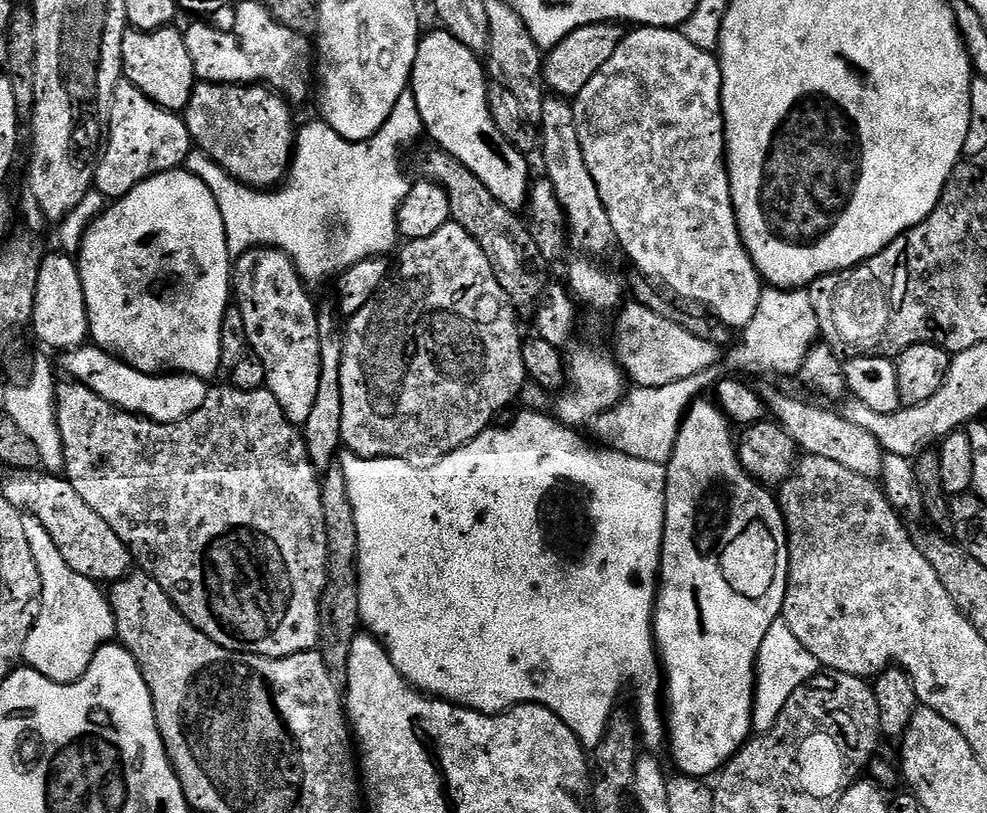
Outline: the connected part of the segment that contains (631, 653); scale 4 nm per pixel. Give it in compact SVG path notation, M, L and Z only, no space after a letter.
M524 410L521 416L513 422L509 428L489 427L487 432L481 436L476 436L469 444L463 444L458 450L443 456L434 466L419 468L410 466L410 462L383 456L382 458L366 458L365 456L355 456L353 452L345 451L339 457L338 466L346 478L346 490L350 490L350 506L354 506L354 522L358 526L358 562L357 570L360 571L360 618L363 627L371 635L381 641L384 649L387 650L389 658L394 662L394 666L402 674L402 678L407 680L413 688L419 688L421 692L437 697L441 700L449 700L452 704L461 704L463 708L473 708L475 712L487 712L489 714L499 714L515 708L518 704L540 704L546 710L550 710L566 726L570 726L572 733L580 739L580 747L585 750L594 750L598 742L604 737L604 732L608 729L608 719L612 717L614 709L617 707L616 699L620 696L620 691L627 684L632 684L636 691L636 708L634 707L634 719L638 725L639 735L642 737L642 744L648 750L656 750L659 744L663 745L666 740L666 720L662 715L662 664L658 659L658 649L654 639L654 613L656 611L656 594L658 591L658 573L660 571L660 547L664 541L664 498L658 494L657 486L662 486L668 481L668 470L663 464L654 462L640 461L638 458L628 457L624 453L618 453L609 447L591 448L582 437L579 436L575 427L561 424L559 420L551 415L545 414L540 410Z

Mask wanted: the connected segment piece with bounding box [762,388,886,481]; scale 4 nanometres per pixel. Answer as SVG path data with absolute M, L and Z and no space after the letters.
M776 388L763 389L762 399L767 411L774 417L775 423L784 427L790 438L794 438L801 453L830 458L830 462L839 462L841 466L846 466L846 470L854 470L854 474L862 474L862 478L879 481L886 453L878 438L874 438L874 434L862 430L860 426L854 426L842 414L836 413L835 416L824 408L795 400L794 397L787 396Z

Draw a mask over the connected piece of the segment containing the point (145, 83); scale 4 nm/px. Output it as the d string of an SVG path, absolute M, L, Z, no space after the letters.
M169 26L153 32L135 30L125 32L122 38L122 62L123 79L138 86L138 90L142 90L146 98L177 114L187 109L192 91L197 86L198 77L194 70L194 62L190 62L190 50L186 50L184 32L181 29Z

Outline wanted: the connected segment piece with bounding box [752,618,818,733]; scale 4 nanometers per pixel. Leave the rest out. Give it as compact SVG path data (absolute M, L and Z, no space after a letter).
M783 618L770 626L756 659L756 703L752 709L752 727L757 733L769 732L782 714L782 706L790 702L790 694L798 690L811 676L816 675L818 665L814 654L794 638L790 626Z

